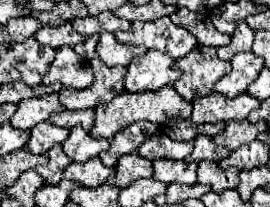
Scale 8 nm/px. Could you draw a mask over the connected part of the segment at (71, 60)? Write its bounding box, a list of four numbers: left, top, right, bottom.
[43,45,93,89]

